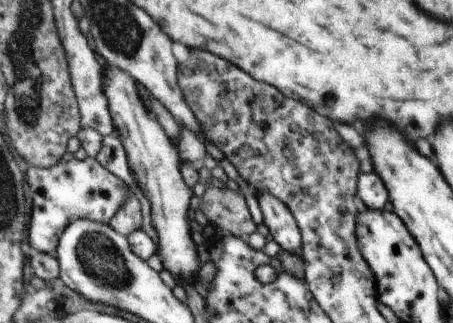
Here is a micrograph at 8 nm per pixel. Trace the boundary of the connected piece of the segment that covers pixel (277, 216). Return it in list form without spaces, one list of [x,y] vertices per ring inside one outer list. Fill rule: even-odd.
[[[259,192],[256,196],[263,215],[264,231],[279,245],[280,251],[297,253],[301,244],[301,231],[294,215],[271,193]]]

